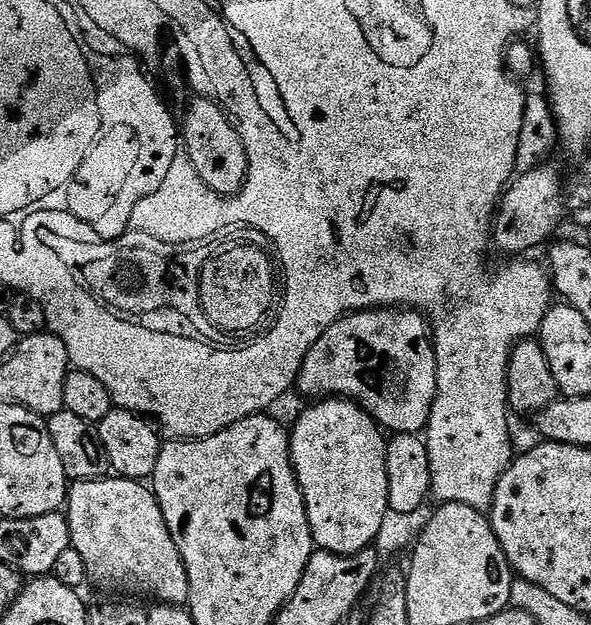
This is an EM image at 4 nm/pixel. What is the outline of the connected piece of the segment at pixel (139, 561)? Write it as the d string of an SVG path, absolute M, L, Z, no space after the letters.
M104 478L101 480L76 480L70 485L67 493L67 502L65 505L65 515L69 522L69 530L71 531L71 547L77 550L77 554L81 554L82 560L85 561L85 570L87 571L87 579L93 585L100 584L103 588L108 588L111 592L128 592L131 598L150 598L152 601L161 604L173 604L183 606L188 603L187 595L189 594L189 586L187 585L187 571L183 565L181 554L177 550L177 546L173 542L173 538L169 534L169 526L165 526L165 518L161 514L161 506L157 502L154 492L146 483L138 480L124 480L122 478Z

